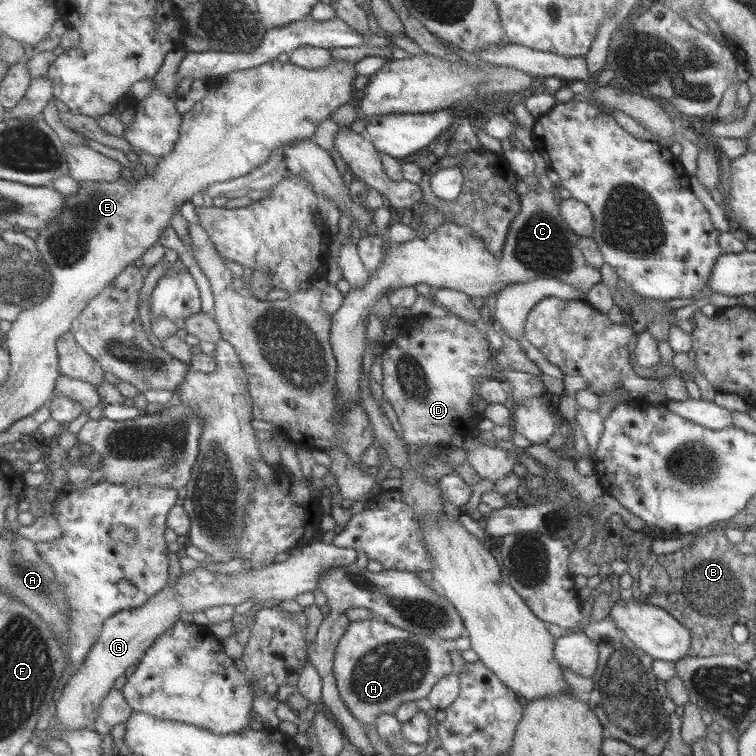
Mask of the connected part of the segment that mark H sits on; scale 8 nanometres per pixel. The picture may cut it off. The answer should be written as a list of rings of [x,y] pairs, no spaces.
[[[371,617],[349,623],[335,651],[334,671],[340,697],[355,715],[355,720],[362,726],[371,726],[375,725],[378,714],[393,715],[403,702],[426,698],[433,685],[442,676],[451,673],[451,661],[448,651],[441,648],[438,640],[407,632],[381,618]]]

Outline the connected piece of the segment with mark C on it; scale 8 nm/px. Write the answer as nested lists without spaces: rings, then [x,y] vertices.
[[[539,183],[534,187],[528,186],[528,191],[524,196],[520,196],[520,209],[509,223],[507,234],[505,235],[502,249],[499,256],[491,254],[483,244],[477,244],[474,236],[467,226],[459,226],[452,222],[443,221],[434,232],[427,237],[419,239],[415,237],[407,243],[391,245],[389,243],[385,255],[382,257],[380,265],[368,275],[368,281],[359,288],[353,288],[346,296],[344,305],[334,315],[334,326],[332,327],[331,343],[334,354],[339,364],[339,374],[337,383],[339,384],[339,394],[337,394],[336,408],[344,408],[348,405],[359,403],[359,383],[361,383],[361,356],[366,346],[366,324],[365,318],[371,314],[371,308],[380,297],[384,296],[387,289],[395,289],[401,286],[412,286],[417,283],[427,284],[431,290],[437,288],[449,288],[469,297],[484,298],[488,305],[492,297],[508,284],[521,283],[524,280],[534,278],[555,278],[572,286],[580,296],[600,281],[599,269],[589,265],[577,248],[578,236],[567,226],[561,218],[559,199],[554,191],[543,189]]]

